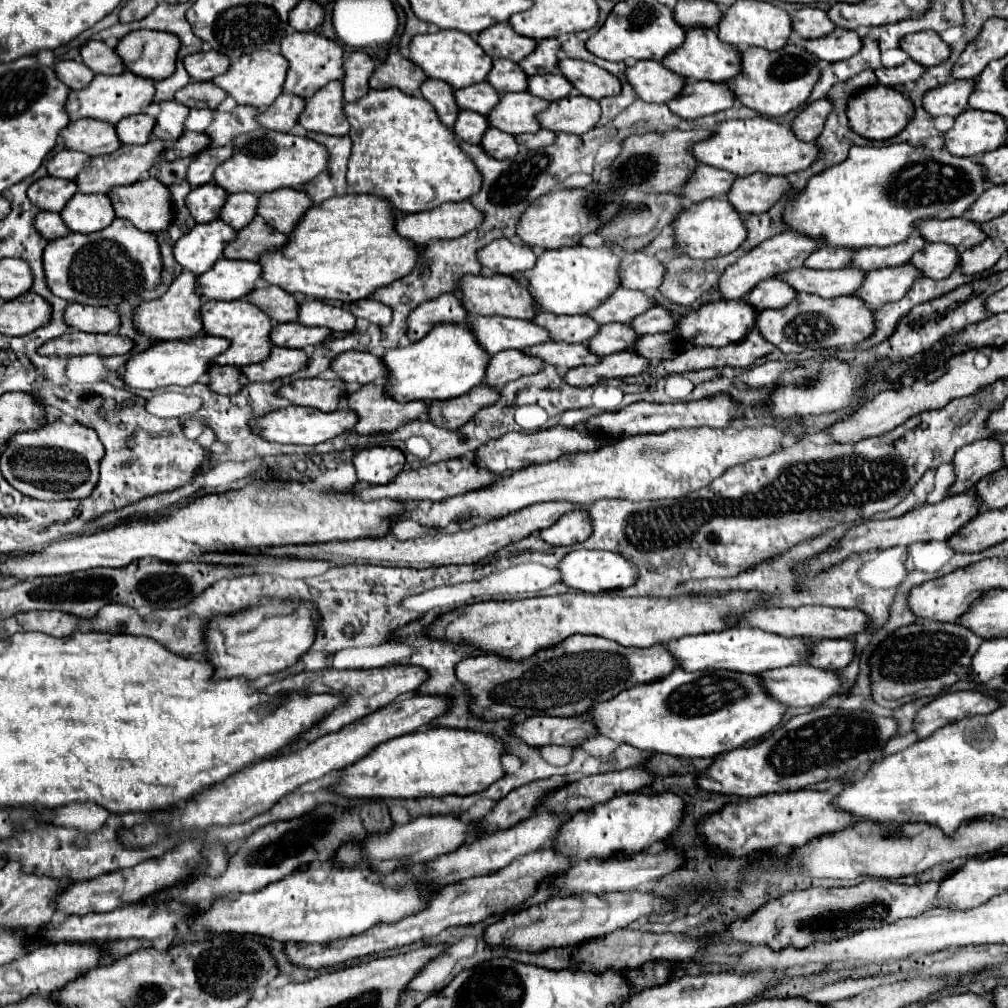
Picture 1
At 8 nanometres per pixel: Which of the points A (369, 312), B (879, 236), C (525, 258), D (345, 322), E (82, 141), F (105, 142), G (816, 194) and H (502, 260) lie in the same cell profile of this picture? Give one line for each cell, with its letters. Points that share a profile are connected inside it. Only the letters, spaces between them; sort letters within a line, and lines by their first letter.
A
B G
C H
D
E F

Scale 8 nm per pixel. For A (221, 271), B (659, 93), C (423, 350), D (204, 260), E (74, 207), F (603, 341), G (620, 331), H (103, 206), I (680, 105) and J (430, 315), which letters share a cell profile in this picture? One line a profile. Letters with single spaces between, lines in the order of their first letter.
A
B
C
D
E H
F G
I
J

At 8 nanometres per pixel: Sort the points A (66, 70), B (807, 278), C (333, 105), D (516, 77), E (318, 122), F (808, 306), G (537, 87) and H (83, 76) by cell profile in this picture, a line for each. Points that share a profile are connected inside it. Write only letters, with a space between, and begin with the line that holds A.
A H
B
C E
D
F
G

